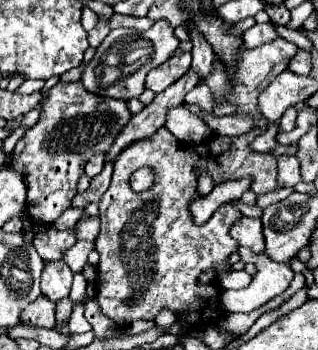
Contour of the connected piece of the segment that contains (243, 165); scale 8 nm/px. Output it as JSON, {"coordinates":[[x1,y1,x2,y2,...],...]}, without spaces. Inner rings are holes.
{"coordinates":[[276,38,264,46,242,50,238,58,240,62,232,78,232,92,224,102,236,104,240,114,254,114,258,118,258,130,238,138,214,136,192,148,180,144,168,130,160,128,156,136,128,146,116,158,112,182,100,200,100,234,96,238,96,250,100,252,98,302,102,312,114,324,126,328,138,318,152,320,162,308,170,308,178,314,188,328,204,328,206,324,212,324,214,318,222,316,220,296,224,288,218,282,198,286,198,276,210,266,216,266,216,272,230,270,226,258,236,252,238,242,230,236,228,228,234,220,242,218,242,214,232,204,222,204,204,226,194,226,188,204,198,196,196,180,202,172,210,174,216,184,252,176,252,192,256,196,276,188,276,158,272,154,252,152,248,144,262,134,268,124,256,108,258,94,288,68,288,62,296,52,296,44],[142,166,152,166,156,170,156,184,138,194,130,190,128,178],[126,300,134,300,136,304,122,304]]}

